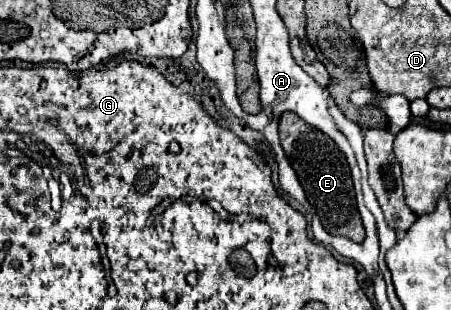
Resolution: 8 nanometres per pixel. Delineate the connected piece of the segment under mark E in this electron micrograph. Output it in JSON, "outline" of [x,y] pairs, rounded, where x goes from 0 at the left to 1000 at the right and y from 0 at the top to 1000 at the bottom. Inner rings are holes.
{"outline":[[[632,361],[619,381],[619,432],[623,432],[623,471],[659,555],[659,574],[681,626],[685,658],[703,684],[712,723],[729,755],[765,761],[783,781],[800,781],[809,768],[809,742],[792,684],[792,652],[787,652],[787,619],[783,619],[783,587],[778,587],[778,555],[769,535],[769,516],[761,490],[743,471],[734,445],[725,445],[716,426],[681,406],[659,368]]]}

